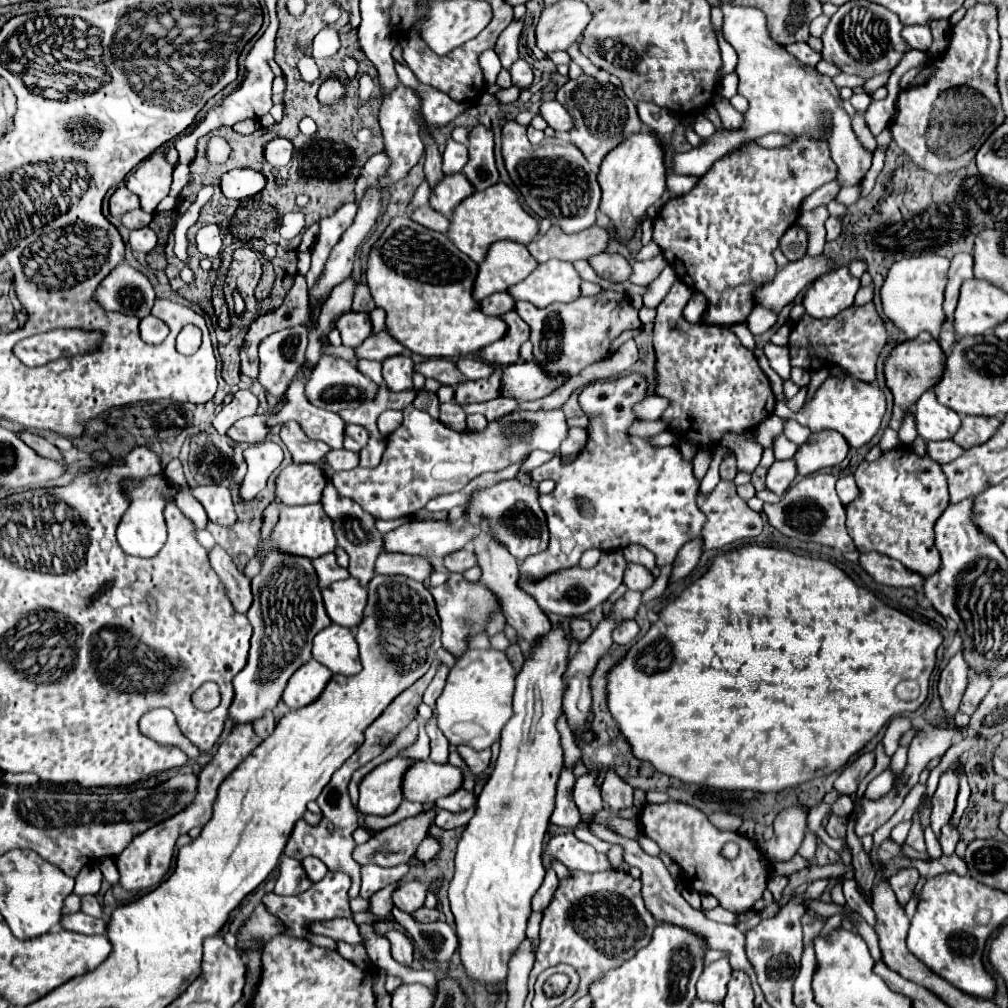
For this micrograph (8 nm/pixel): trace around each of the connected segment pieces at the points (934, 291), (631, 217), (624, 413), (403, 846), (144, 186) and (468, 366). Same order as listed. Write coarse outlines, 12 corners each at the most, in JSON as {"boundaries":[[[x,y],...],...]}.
{"boundaries":[[[911,256],[889,268],[885,316],[907,338],[945,322],[949,260]],[[629,136],[605,156],[599,210],[617,242],[665,192],[659,140]],[[653,384],[579,394],[589,440],[531,472],[549,548],[523,576],[633,542],[657,566],[699,536],[699,482],[673,446],[627,434]],[[437,806],[375,832],[353,850],[363,864],[413,860]],[[155,152],[125,186],[151,214],[169,194],[173,168]],[[479,358],[457,360],[467,380],[487,378],[493,368]]]}

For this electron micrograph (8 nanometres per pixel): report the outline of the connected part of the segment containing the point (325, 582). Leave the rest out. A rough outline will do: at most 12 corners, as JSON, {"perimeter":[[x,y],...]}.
{"perimeter":[[333,552],[313,560],[319,586],[349,578],[349,572],[337,564]]}

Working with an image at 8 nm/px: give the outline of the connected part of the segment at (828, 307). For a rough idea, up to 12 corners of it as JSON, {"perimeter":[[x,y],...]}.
{"perimeter":[[841,266],[803,296],[805,314],[833,318],[853,304],[859,280]]}

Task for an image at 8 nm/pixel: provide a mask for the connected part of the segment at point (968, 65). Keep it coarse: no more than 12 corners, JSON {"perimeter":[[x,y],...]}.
{"perimeter":[[977,2],[937,72],[901,90],[893,140],[933,174],[1003,124],[997,8]]}

